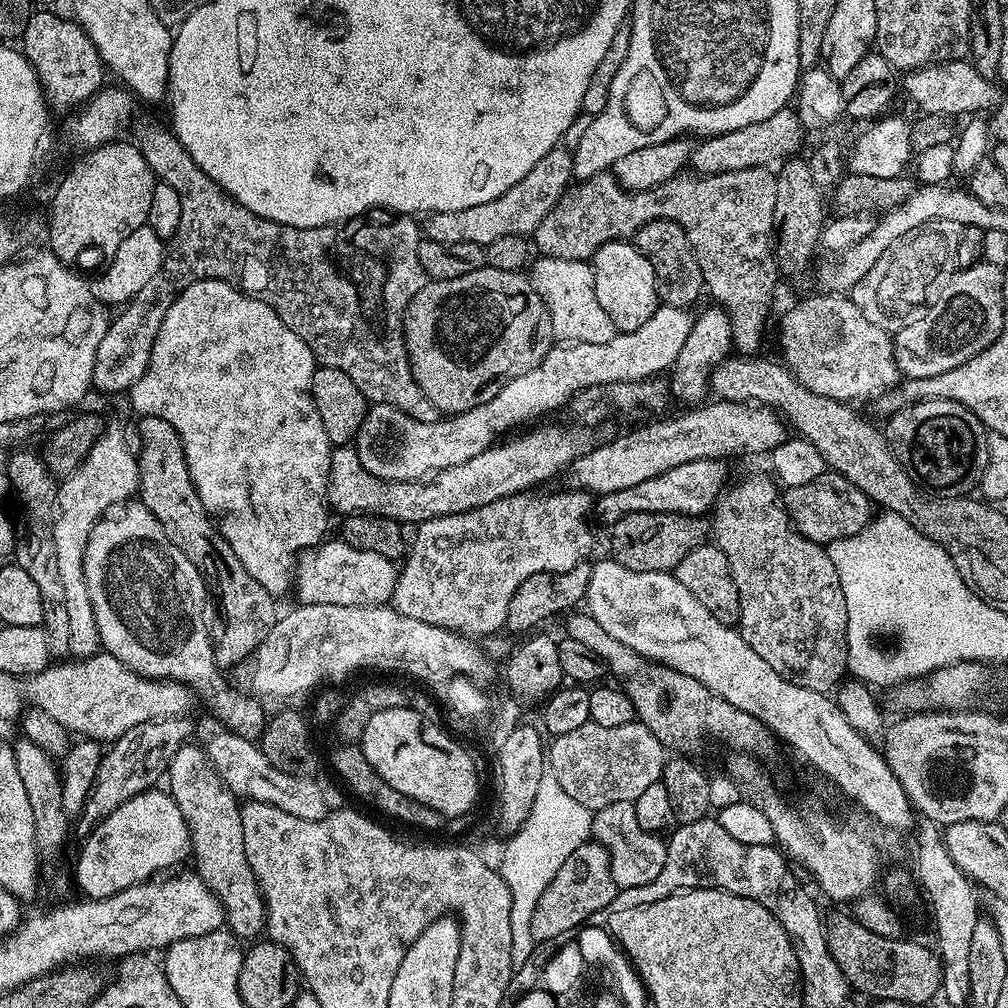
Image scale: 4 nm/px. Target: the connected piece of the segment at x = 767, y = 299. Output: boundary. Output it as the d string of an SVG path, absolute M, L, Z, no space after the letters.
M761 166L758 168L746 168L744 170L730 170L729 172L715 172L709 176L703 174L681 174L670 178L666 182L662 182L658 186L654 186L650 190L642 190L641 192L629 192L627 188L623 188L611 171L599 172L594 174L589 180L582 180L573 183L568 191L561 196L559 202L552 207L550 212L546 214L546 218L542 218L542 222L538 222L534 239L541 249L541 253L549 256L561 256L567 260L587 260L591 261L592 255L606 242L611 240L628 240L635 237L638 229L646 222L651 220L673 220L678 226L682 226L682 230L686 234L686 238L690 242L690 246L694 250L694 258L698 262L698 266L702 270L702 278L704 279L705 289L710 293L712 291L713 301L718 302L719 307L723 308L730 318L730 326L732 327L732 347L741 357L755 357L761 350L760 343L764 340L764 323L768 320L768 307L772 304L772 291L776 288L776 280L778 281L778 269L772 254L772 240L769 231L769 220L774 219L774 198L776 197L776 172L771 167Z

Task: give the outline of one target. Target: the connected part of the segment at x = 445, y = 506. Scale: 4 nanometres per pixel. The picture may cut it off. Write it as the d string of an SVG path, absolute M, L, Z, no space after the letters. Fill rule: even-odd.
M548 424L525 436L515 436L508 438L513 440L505 439L493 444L491 448L482 450L482 454L474 454L468 462L458 462L458 466L443 468L422 480L383 480L362 466L356 457L355 447L333 447L328 470L328 504L341 514L385 516L401 526L418 526L438 516L469 512L504 496L535 489L535 484L552 479L563 468L564 471L569 469L590 448L582 433L563 428L560 424Z

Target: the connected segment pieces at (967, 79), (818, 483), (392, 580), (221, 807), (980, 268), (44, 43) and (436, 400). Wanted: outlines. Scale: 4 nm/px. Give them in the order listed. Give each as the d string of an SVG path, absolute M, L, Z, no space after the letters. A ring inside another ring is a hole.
M965 59L941 61L926 67L911 69L903 76L904 88L919 111L927 115L976 114L994 110L1006 98L1006 92L994 80L988 80Z
M826 470L812 482L788 488L784 493L782 503L787 508L788 517L795 524L797 532L816 544L827 546L833 540L850 538L874 519L874 504L868 496L858 486L854 486L854 483L833 470Z
M328 538L319 546L301 552L294 564L294 592L300 595L300 604L329 603L337 606L387 605L396 588L398 568L382 554L367 552L350 545L341 538Z
M195 742L180 747L178 754L174 754L168 763L166 788L175 798L188 824L190 852L193 857L196 855L195 875L220 900L227 927L237 938L259 937L266 928L264 896L246 858L238 798L225 786L208 761L207 751Z
M983 262L959 269L947 281L949 284L939 289L939 297L931 310L917 322L912 322L895 333L893 352L903 377L930 378L946 370L954 370L954 366L977 356L999 338L1006 326L1002 269L1000 264Z
M33 11L26 21L22 51L44 89L44 98L53 109L64 112L88 103L105 83L106 65L100 51L75 19L67 20L56 12ZM24 43L24 44L23 44ZM104 80L104 81L103 81Z
M473 266L469 268L466 274L462 274L462 278L429 280L427 284L422 286L422 290L418 290L418 294L410 296L404 309L404 345L408 351L408 361L412 367L416 385L422 390L422 394L426 394L428 401L436 407L437 413L440 414L465 412L482 402L490 402L490 398L494 398L494 394L498 394L498 390L502 390L502 386L506 386L506 382L518 378L518 374L526 374L526 370L534 370L534 366L538 366L538 362L542 362L542 358L546 358L546 354L554 347L552 319L548 313L548 307L546 302L542 302L542 298L534 290L531 279L520 270L481 267Z

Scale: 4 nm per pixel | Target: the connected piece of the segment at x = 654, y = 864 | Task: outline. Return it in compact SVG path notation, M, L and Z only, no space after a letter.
M610 802L610 806L595 809L590 836L606 850L610 858L610 874L617 889L646 886L646 882L654 882L654 878L662 874L668 845L657 833L647 832L638 826L632 802Z

